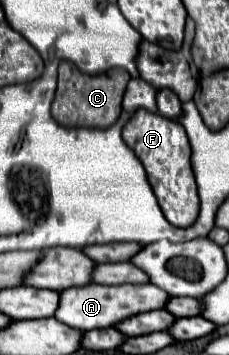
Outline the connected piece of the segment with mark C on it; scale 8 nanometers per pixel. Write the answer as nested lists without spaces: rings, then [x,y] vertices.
[[[60,61],[58,89],[52,103],[52,117],[64,127],[110,127],[122,111],[122,95],[130,73],[126,69],[108,69],[98,75],[80,73],[70,61]]]

